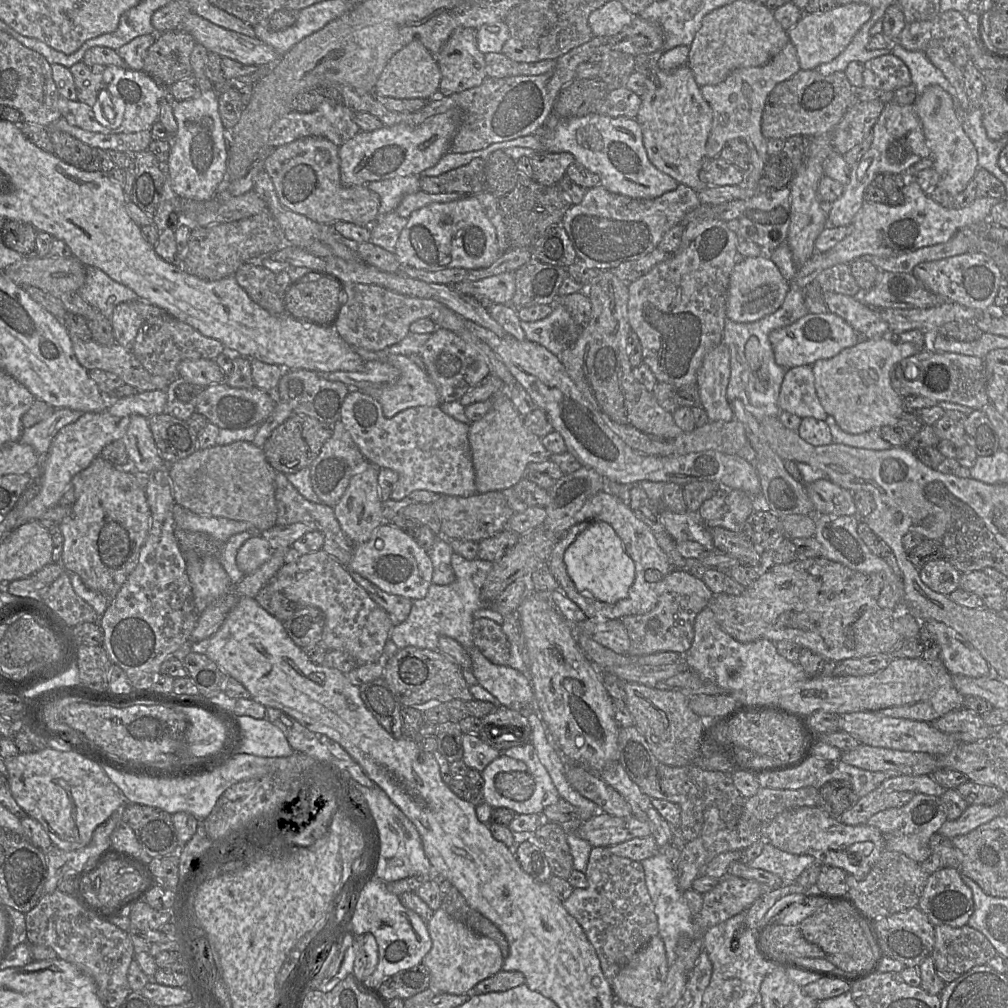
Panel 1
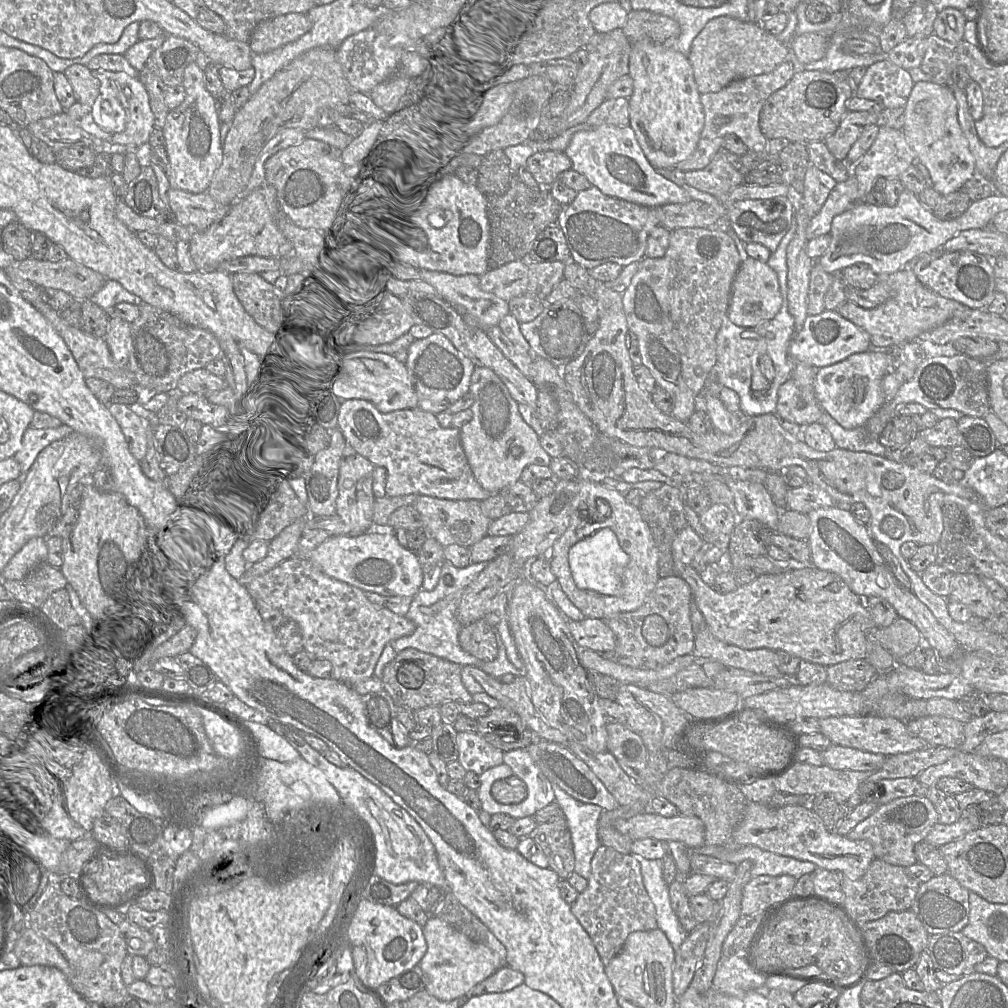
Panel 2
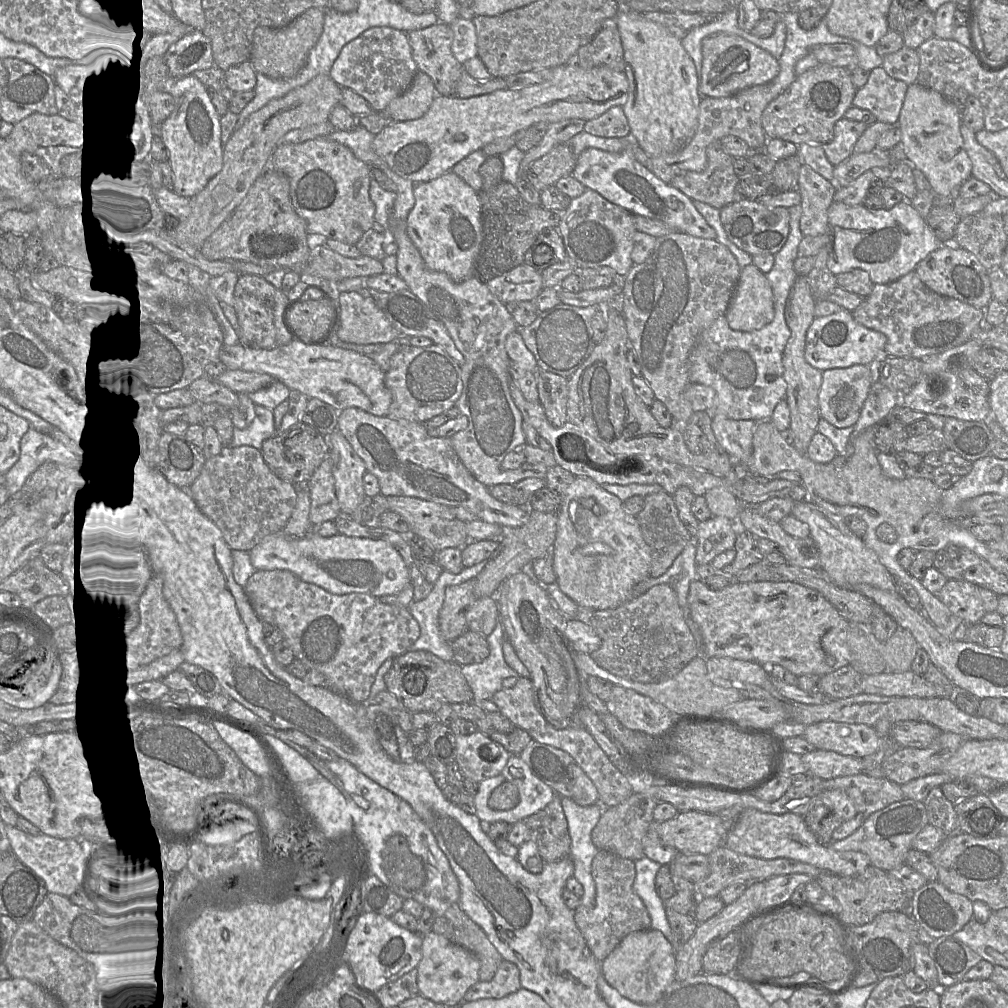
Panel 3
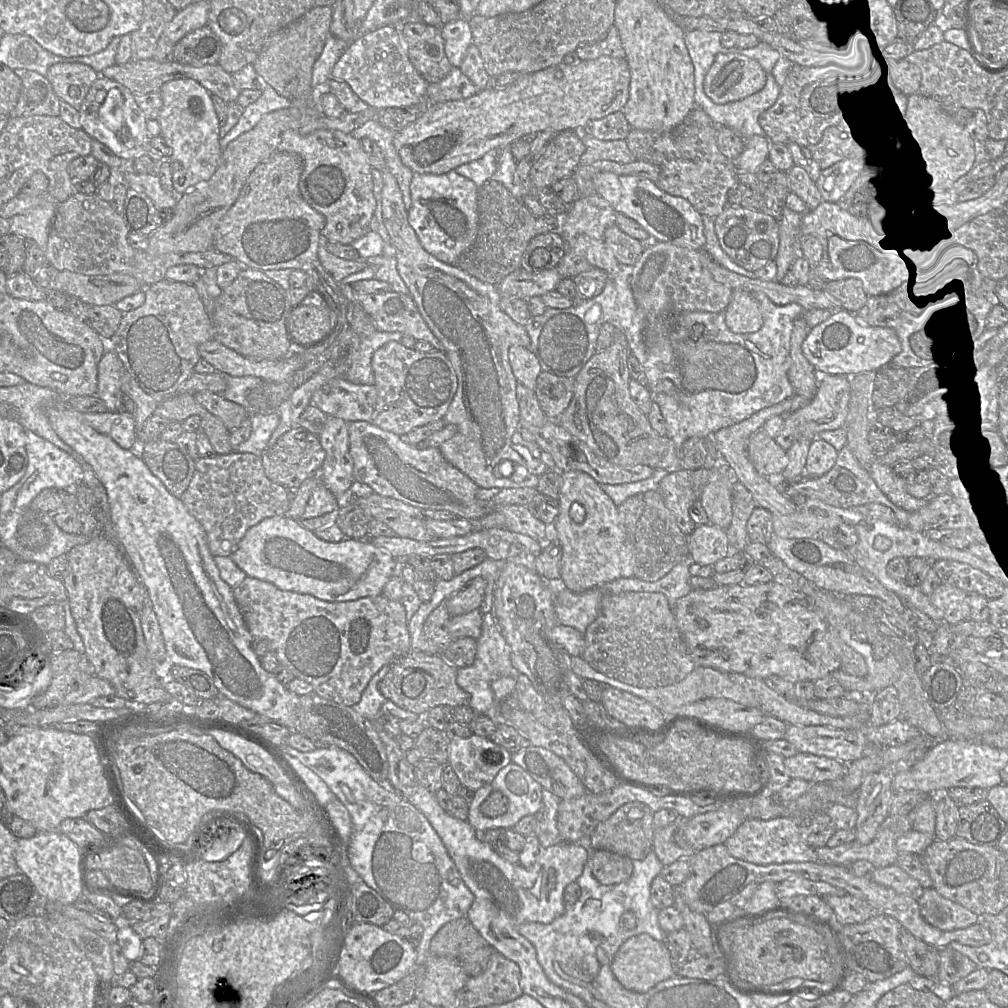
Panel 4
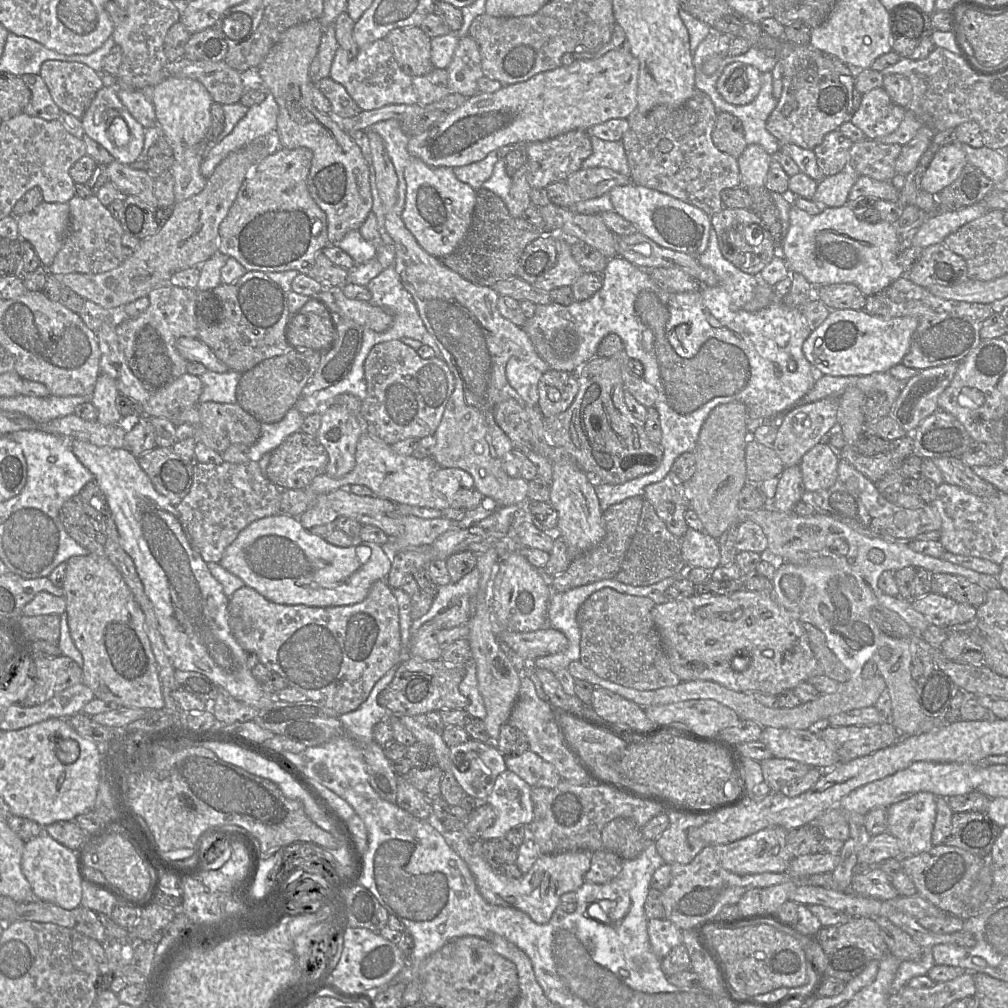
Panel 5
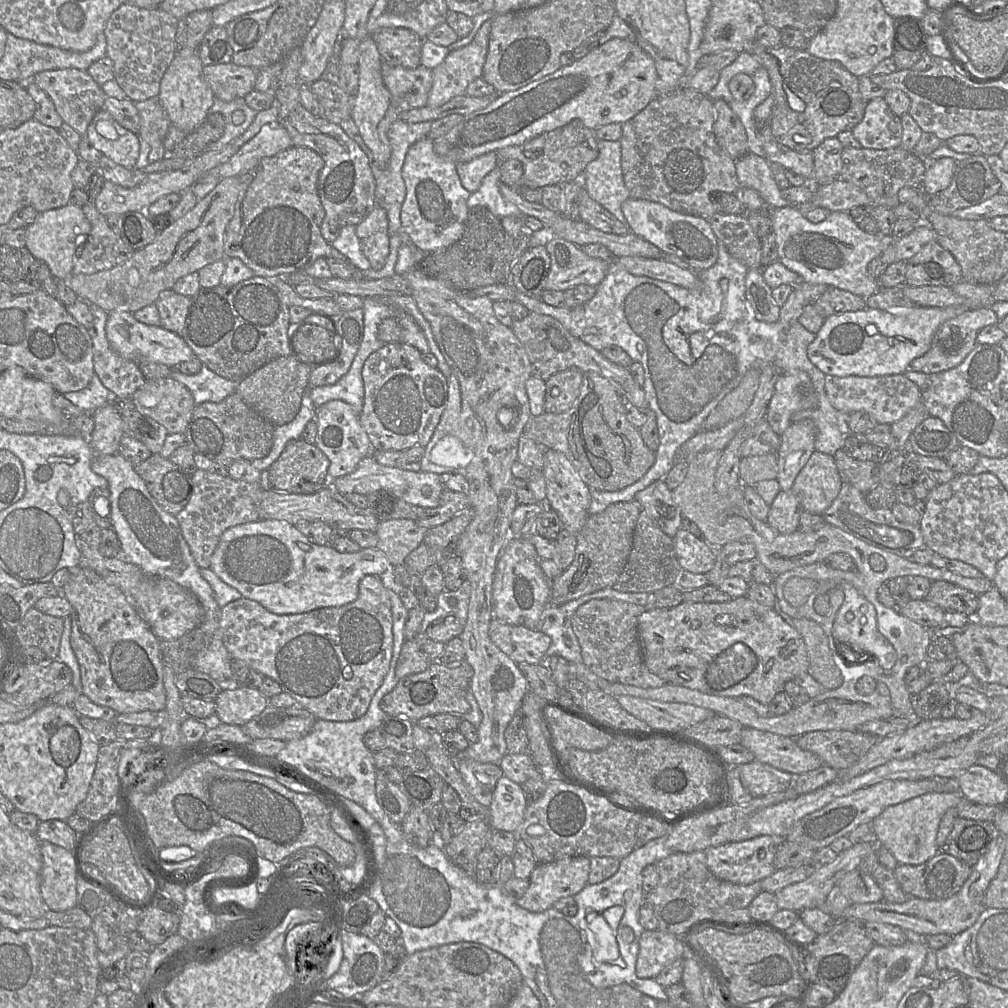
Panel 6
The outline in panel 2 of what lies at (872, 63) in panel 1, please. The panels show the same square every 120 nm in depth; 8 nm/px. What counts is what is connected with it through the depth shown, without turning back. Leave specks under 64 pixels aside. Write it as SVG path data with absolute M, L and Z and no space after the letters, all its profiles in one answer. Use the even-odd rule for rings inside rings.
M887 58L866 68L854 96L875 101L883 108L905 107L914 82L909 72Z

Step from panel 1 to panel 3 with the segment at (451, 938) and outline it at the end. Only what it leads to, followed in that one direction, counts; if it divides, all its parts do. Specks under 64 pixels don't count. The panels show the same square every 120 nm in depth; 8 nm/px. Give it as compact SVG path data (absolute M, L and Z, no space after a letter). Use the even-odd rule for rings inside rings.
M433 931L423 935L422 958L416 969L420 995L436 1003L457 1004L463 1000L468 989L480 981L478 958L472 952Z

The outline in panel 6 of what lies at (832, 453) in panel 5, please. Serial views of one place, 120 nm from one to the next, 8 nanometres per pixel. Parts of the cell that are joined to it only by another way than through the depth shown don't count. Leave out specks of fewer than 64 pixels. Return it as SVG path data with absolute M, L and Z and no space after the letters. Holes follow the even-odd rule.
M815 450L791 490L804 511L823 515L837 498L842 483L834 457Z

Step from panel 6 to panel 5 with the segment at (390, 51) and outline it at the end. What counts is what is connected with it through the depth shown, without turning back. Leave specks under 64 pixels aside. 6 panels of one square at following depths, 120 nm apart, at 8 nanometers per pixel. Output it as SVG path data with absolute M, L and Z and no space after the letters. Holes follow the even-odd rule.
M420 26L396 28L385 39L392 46L394 57L406 74L411 77L424 76L434 69L431 61L431 38Z

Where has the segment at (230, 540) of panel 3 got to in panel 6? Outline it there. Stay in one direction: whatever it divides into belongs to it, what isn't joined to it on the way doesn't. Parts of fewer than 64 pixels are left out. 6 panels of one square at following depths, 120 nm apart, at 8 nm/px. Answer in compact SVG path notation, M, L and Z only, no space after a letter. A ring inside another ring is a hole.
M197 469L192 476L192 495L187 505L177 514L182 535L187 542L191 554L201 569L210 567L211 556L219 543L221 535L228 528L259 520L257 504L260 502L263 489L259 483L247 483L231 477Z

